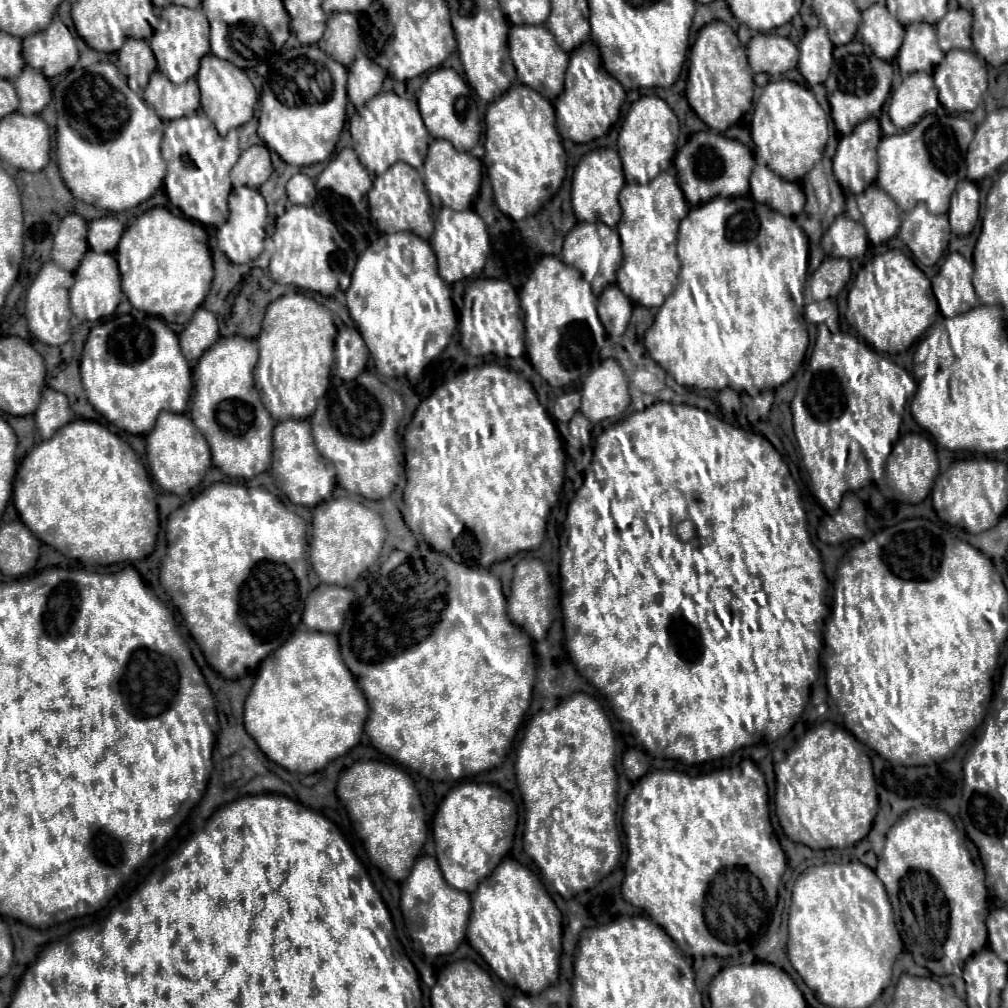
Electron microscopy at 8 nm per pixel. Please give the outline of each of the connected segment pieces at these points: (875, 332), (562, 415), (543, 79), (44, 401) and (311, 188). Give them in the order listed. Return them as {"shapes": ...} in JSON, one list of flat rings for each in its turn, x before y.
{"shapes":[[[887,250,863,266,847,296,847,322,865,338,879,354,905,352,914,345,939,316,931,282,901,250]],[[567,392,563,396,557,398,555,402,555,410,553,410,553,418,559,420,559,422,569,422,571,416,579,410,579,398,581,394,579,392]],[[511,26,509,30,509,52,517,70,519,82,531,86,549,100,555,100,563,90,563,78,567,70,569,56,555,42,553,34,545,26]],[[45,388,41,394,41,404,35,412,35,424,43,440,51,438,55,430,65,426,71,420,71,410,67,396,53,388]],[[295,174,289,182,287,182,287,196,293,204,303,204,303,206,311,206,317,192,315,192,315,184,309,176,305,174]]]}

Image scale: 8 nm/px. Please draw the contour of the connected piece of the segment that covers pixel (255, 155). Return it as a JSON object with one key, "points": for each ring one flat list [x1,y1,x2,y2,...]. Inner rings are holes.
{"points":[[251,146,247,148,237,164,231,170,233,186,249,186,259,188,271,176,271,158,265,146]]}

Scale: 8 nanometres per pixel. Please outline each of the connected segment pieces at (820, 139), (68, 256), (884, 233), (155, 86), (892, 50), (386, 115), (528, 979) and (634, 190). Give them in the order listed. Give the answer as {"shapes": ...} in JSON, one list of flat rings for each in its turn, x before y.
{"shapes":[[[791,80,769,82,755,104,751,136,771,170,789,182,797,182,823,158,827,144,827,114,807,86]],[[67,214,55,234,51,252,53,262,63,266,63,270,75,272,87,250,87,222,77,214]],[[871,184,863,194,845,194,845,208,841,213,861,222,867,228,870,244,879,246,893,238,899,230,899,208,891,202,891,196,879,186]],[[153,72,147,88,143,90,143,98,161,120,175,120,197,112,199,86,195,78,189,78,185,84,173,84,161,72]],[[873,4,863,12,859,26,861,40,871,46,873,54,881,60,893,60,903,42,905,26,889,14,885,4]],[[381,92,369,100,349,122,353,148,359,154,361,164,371,174,383,174,395,162,407,162,413,168,421,168,427,156,429,134,419,118,415,100,405,100,395,92]],[[505,858,471,894,469,944,503,982,515,982,525,994,541,994,558,980,562,933,561,912,539,876,513,858]],[[669,172,659,174,649,184,627,184,619,194,619,204,623,214,617,232,623,244,623,264,617,270,617,284,631,302,645,308,659,308,677,282,681,264,675,252,675,238,689,204,675,176]]]}

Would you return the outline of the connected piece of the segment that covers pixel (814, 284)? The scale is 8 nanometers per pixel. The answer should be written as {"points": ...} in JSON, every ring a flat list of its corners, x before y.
{"points":[[827,258,809,278,811,294,815,302,835,298,851,278,851,264,845,258]]}

